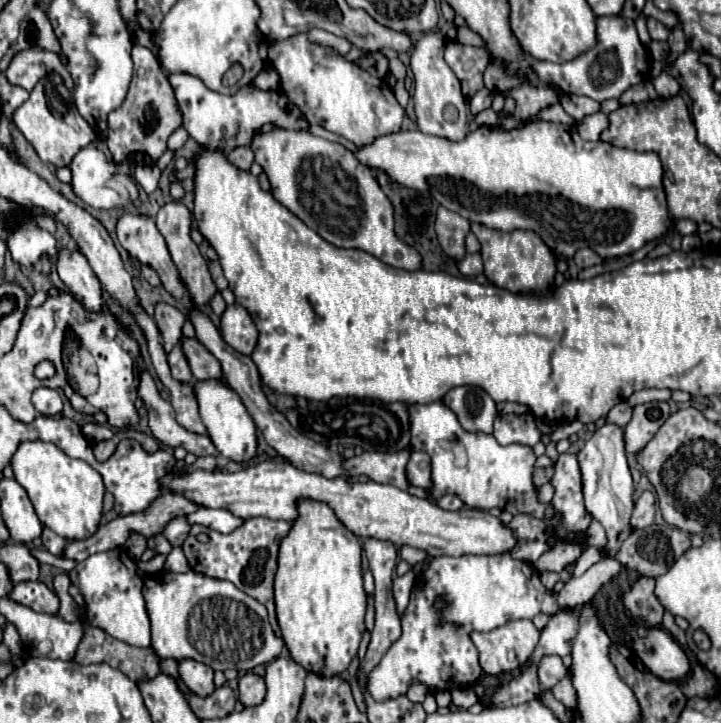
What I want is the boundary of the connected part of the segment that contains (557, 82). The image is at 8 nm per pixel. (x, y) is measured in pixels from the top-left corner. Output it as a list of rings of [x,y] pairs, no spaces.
[[[602,16],[598,18],[596,26],[598,26],[596,28],[598,44],[588,52],[580,54],[578,58],[564,64],[532,60],[532,66],[538,78],[544,84],[556,86],[566,94],[584,94],[598,102],[604,102],[608,98],[620,98],[622,92],[626,92],[630,86],[644,82],[648,78],[652,60],[648,50],[642,46],[638,38],[634,20],[622,18],[622,16]]]

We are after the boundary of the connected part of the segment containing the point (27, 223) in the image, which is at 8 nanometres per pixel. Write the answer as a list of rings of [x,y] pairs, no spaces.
[[[26,218],[10,234],[8,250],[16,264],[32,264],[42,254],[48,254],[50,250],[58,250],[58,242],[50,232],[38,228],[32,218]]]

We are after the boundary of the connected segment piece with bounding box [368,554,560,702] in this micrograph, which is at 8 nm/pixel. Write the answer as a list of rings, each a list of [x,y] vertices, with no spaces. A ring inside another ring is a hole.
[[[508,554],[432,558],[428,570],[416,576],[408,610],[402,616],[402,636],[370,672],[368,690],[374,700],[382,702],[406,694],[412,682],[424,682],[430,692],[466,688],[482,674],[470,632],[490,632],[508,620],[532,620],[540,612],[554,616],[560,612],[560,606],[556,594],[542,586],[540,576],[528,562],[514,560]],[[438,596],[448,600],[442,612],[432,608]]]

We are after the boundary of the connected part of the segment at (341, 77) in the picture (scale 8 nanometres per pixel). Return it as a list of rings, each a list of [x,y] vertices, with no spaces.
[[[296,34],[294,38],[274,42],[268,60],[280,72],[284,94],[302,110],[310,124],[320,124],[360,148],[380,136],[400,132],[404,108],[394,98],[392,88],[366,74],[354,62],[348,62],[336,50],[312,44],[306,34]]]

